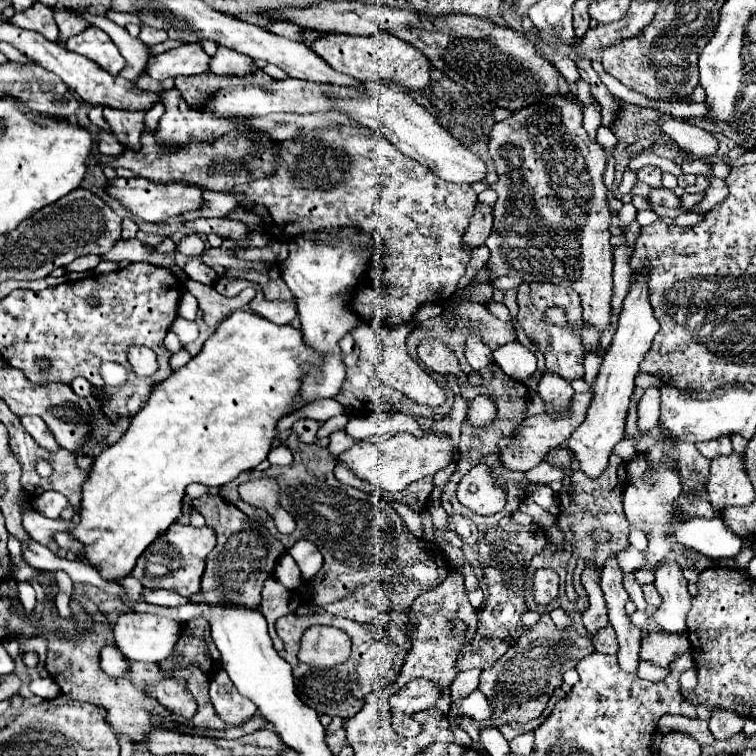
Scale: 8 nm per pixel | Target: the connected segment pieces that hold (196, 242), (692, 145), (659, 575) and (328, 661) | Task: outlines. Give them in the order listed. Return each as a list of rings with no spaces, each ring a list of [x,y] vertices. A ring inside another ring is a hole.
[[[197,233],[185,235],[183,241],[177,245],[177,253],[183,253],[187,257],[199,257],[203,251],[205,251],[205,241]]]
[[[663,115],[661,129],[671,135],[680,148],[693,155],[708,157],[718,149],[718,141],[711,133],[671,115]]]
[[[663,563],[655,569],[655,587],[661,595],[661,605],[653,615],[659,629],[669,633],[687,631],[687,613],[691,609],[691,595],[687,591],[687,581],[677,563]]]
[[[315,625],[303,633],[299,647],[299,661],[320,669],[331,669],[345,663],[351,655],[351,639],[335,627]]]

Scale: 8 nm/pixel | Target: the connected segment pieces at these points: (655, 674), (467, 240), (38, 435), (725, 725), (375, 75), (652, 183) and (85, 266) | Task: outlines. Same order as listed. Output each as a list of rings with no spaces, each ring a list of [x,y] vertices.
[[[639,661],[637,675],[643,677],[643,679],[647,679],[647,681],[659,681],[663,675],[667,675],[667,671],[661,669],[661,667],[655,667],[655,665],[647,663],[647,661]]]
[[[477,203],[471,225],[463,235],[463,249],[473,251],[475,247],[483,245],[485,239],[491,235],[491,227],[493,227],[493,207],[485,203]]]
[[[21,417],[21,423],[27,429],[27,433],[37,441],[37,445],[41,445],[41,447],[45,447],[49,451],[59,449],[59,445],[55,443],[55,437],[51,435],[51,431],[43,423],[43,419],[39,419],[39,417]]]
[[[714,710],[708,724],[713,737],[723,740],[743,731],[744,718],[732,711]]]
[[[331,33],[315,43],[311,43],[311,51],[317,53],[329,67],[333,67],[339,73],[353,75],[359,81],[379,81],[379,83],[395,83],[401,85],[407,91],[423,91],[429,87],[431,81],[431,65],[415,47],[401,43],[393,35],[371,35],[371,37],[355,37],[355,35],[341,35],[341,33]]]
[[[643,167],[637,173],[637,179],[649,187],[661,187],[661,169],[659,167]]]
[[[81,255],[79,259],[71,261],[65,269],[67,271],[93,271],[99,265],[99,257],[95,255]]]

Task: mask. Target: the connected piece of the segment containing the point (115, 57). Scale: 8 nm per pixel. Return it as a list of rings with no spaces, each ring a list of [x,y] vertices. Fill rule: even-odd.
[[[89,27],[83,33],[69,37],[65,47],[95,61],[111,75],[119,75],[119,71],[125,67],[125,59],[121,57],[117,45],[99,27]]]

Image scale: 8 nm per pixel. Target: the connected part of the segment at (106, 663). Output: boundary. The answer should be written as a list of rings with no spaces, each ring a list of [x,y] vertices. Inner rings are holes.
[[[115,645],[103,647],[103,651],[101,651],[101,669],[111,677],[119,677],[119,675],[127,673],[127,661],[123,659],[123,653]]]

